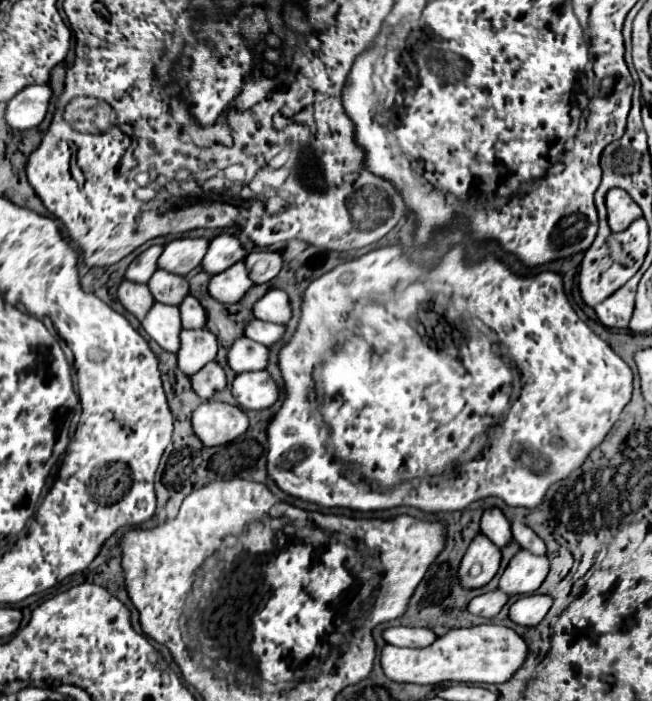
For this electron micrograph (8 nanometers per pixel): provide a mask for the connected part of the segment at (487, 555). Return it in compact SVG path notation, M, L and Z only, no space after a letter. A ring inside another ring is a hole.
M477 534L471 542L471 546L467 548L461 568L459 568L459 576L463 580L463 584L467 584L467 588L481 588L485 586L499 570L499 560L501 560L501 552L499 548L485 536L485 534ZM473 564L481 566L481 574L479 576L471 576L469 570Z

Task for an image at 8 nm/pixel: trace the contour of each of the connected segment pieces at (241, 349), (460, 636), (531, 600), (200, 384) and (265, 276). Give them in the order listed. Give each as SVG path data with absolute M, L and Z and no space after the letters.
M239 338L229 348L227 358L229 358L229 366L237 374L251 370L265 370L269 364L269 348L249 338Z
M483 624L473 628L451 630L437 638L427 648L399 648L387 644L381 652L381 666L395 682L411 684L501 684L507 682L527 660L527 642L511 628L497 624Z
M531 594L531 596L521 596L517 602L511 604L509 608L509 618L515 624L521 626L535 626L543 620L543 616L549 612L553 598L549 594Z
M211 362L211 364L203 366L197 374L191 376L191 380L193 380L195 394L199 398L203 398L203 400L211 400L213 394L217 394L217 392L227 388L225 370L217 362Z
M271 250L251 252L245 260L245 266L247 266L249 278L255 284L265 284L265 282L271 282L279 274L283 260L279 252L271 252Z

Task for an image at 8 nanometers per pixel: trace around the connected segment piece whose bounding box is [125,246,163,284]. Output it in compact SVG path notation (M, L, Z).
M151 246L145 252L141 252L131 266L127 268L125 278L131 282L139 282L139 284L147 284L149 278L153 276L153 272L157 270L157 258L161 256L163 246Z

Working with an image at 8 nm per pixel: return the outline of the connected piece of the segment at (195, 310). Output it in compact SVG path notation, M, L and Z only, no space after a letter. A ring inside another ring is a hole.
M187 296L187 300L183 300L179 310L181 310L183 328L189 328L189 330L205 328L205 324L207 324L207 312L203 310L203 306L199 304L199 300L195 296Z

